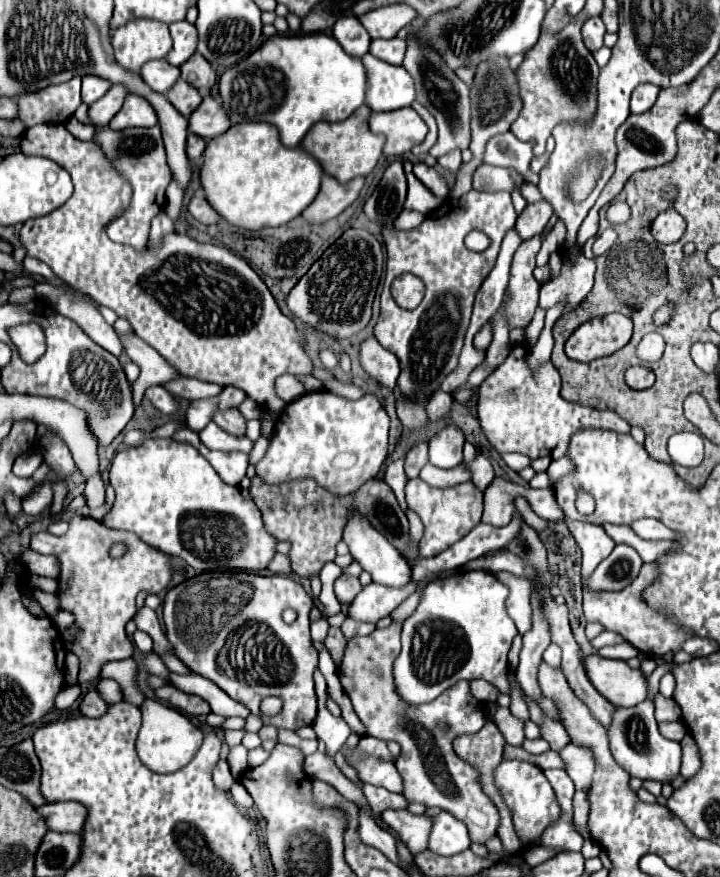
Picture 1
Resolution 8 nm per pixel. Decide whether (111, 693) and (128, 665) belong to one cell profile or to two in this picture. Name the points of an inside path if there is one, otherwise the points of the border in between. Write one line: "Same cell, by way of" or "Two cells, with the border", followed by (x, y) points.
Two cells, with the border (100, 677), (112, 678), (113, 680), (116, 680), (123, 689), (124, 701)

